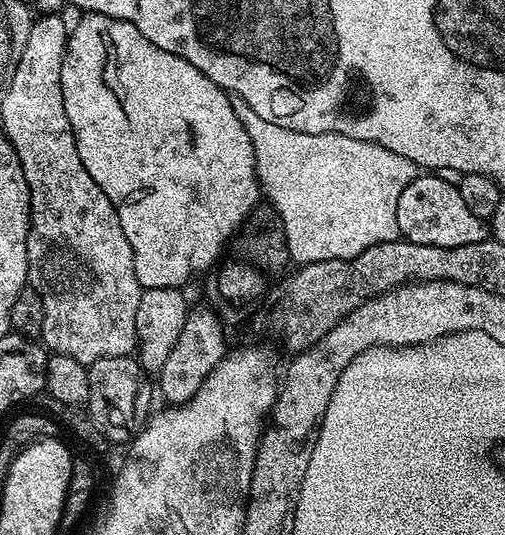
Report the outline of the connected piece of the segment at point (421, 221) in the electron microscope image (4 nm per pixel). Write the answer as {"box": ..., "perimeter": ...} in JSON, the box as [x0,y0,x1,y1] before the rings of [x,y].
{"box":[397,174,488,248],"perimeter":[[[419,174],[415,180],[409,182],[405,186],[405,190],[401,193],[401,198],[397,203],[397,226],[399,227],[398,235],[404,240],[420,244],[421,246],[445,246],[446,248],[467,246],[470,243],[481,243],[488,239],[488,225],[481,218],[477,218],[477,214],[473,214],[469,210],[469,206],[465,206],[465,202],[461,199],[458,187],[454,183],[451,184],[447,180],[442,180],[439,174]]]}

